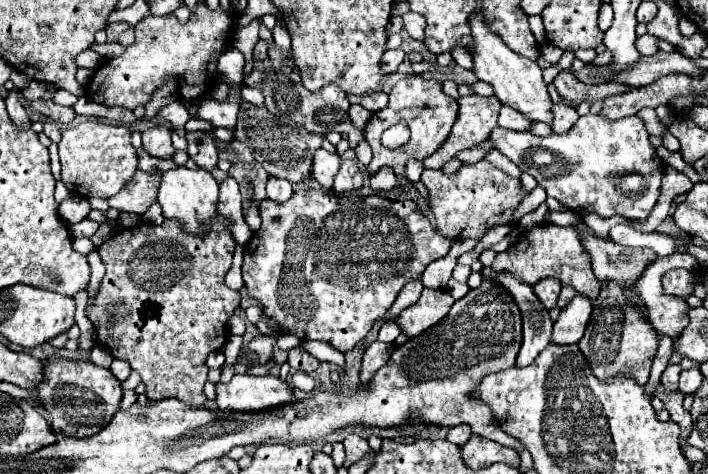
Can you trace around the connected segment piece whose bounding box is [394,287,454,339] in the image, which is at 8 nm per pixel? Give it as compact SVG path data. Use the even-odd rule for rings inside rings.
M424 287L418 303L406 307L394 321L402 329L402 333L412 339L424 333L428 327L436 325L450 307L454 305L454 297L446 289L428 289Z

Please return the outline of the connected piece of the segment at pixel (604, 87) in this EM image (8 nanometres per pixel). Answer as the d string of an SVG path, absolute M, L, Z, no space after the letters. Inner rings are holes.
M562 71L558 73L558 77L554 79L554 85L558 89L558 95L570 105L570 107L578 107L582 101L598 101L598 99L606 99L610 95L628 91L630 87L620 85L620 83L602 83L602 85L584 85L580 83L572 73Z

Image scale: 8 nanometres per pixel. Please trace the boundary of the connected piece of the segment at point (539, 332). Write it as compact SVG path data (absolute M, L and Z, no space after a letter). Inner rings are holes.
M484 267L482 277L498 279L498 283L504 289L508 289L512 297L516 299L522 311L522 323L524 323L524 341L516 357L516 367L532 365L534 359L550 345L552 321L548 311L540 305L538 297L532 293L532 287L518 283L510 273L494 273L490 267Z

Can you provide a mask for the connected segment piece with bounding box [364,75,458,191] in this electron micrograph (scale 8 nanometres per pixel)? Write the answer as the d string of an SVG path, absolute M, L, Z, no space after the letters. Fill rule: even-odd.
M408 75L408 77L400 79L390 91L388 105L384 109L376 111L364 129L364 139L368 141L368 145L372 147L372 153L374 153L372 163L366 167L366 171L374 173L382 167L390 167L398 177L398 187L406 191L406 187L408 187L406 163L411 159L422 161L428 155L432 155L436 149L440 149L442 143L448 139L452 125L456 123L456 117L458 117L458 101L448 97L442 91L442 81L424 79L422 75ZM398 123L402 123L410 129L410 138L400 149L390 151L380 143L380 137L388 127L398 125Z

